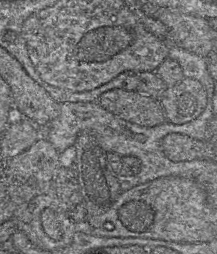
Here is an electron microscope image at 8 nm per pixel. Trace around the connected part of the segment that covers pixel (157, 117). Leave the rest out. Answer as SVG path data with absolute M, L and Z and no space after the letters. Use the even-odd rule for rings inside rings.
M113 89L103 93L97 102L114 115L143 127L154 127L166 121L160 99L138 91Z

